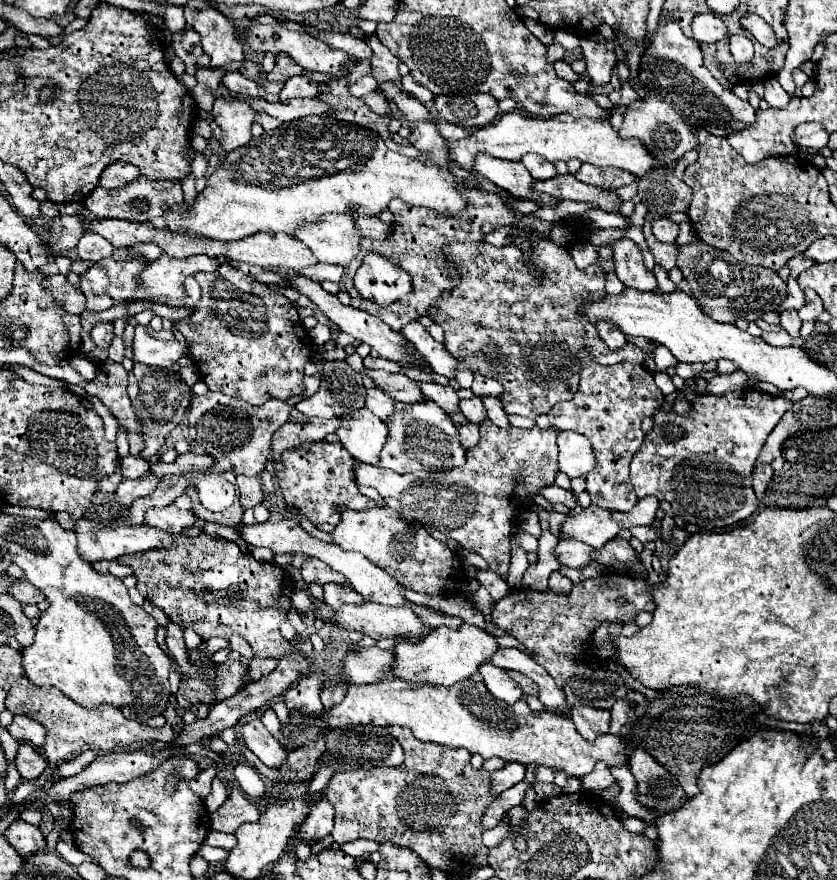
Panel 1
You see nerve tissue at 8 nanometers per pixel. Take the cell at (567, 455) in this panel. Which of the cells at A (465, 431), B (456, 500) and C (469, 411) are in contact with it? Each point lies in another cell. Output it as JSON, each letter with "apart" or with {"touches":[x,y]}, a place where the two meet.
{"A":"apart","B":{"touches":[557,453]},"C":"apart"}

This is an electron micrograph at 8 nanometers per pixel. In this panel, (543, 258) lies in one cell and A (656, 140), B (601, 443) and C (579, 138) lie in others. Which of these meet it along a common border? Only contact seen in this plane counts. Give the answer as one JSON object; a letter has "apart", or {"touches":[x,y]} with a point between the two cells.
{"A":"apart","B":{"touches":[580,369]},"C":"apart"}

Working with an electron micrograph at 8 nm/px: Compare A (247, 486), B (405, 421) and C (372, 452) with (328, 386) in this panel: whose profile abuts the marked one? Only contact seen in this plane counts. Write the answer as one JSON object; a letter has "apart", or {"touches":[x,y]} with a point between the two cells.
{"A":"apart","B":"apart","C":{"touches":[352,410]}}

